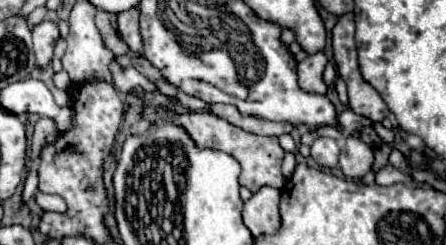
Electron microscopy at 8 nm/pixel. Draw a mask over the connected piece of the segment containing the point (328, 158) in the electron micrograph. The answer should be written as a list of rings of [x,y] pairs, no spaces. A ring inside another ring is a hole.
[[[320,136],[310,146],[310,156],[320,166],[326,166],[326,168],[334,168],[338,164],[338,154],[340,154],[340,148],[338,148],[338,142],[334,138]]]

